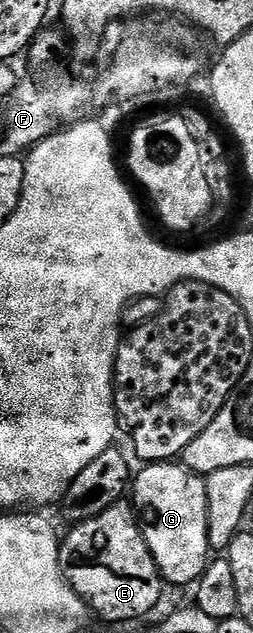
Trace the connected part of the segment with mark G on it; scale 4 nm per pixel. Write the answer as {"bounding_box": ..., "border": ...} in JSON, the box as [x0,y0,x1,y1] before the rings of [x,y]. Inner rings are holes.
{"bounding_box":[131,462,211,584],"border":[[[149,462],[142,468],[145,469],[136,473],[131,484],[131,503],[162,581],[189,584],[200,580],[211,559],[205,477],[180,462]]]}

